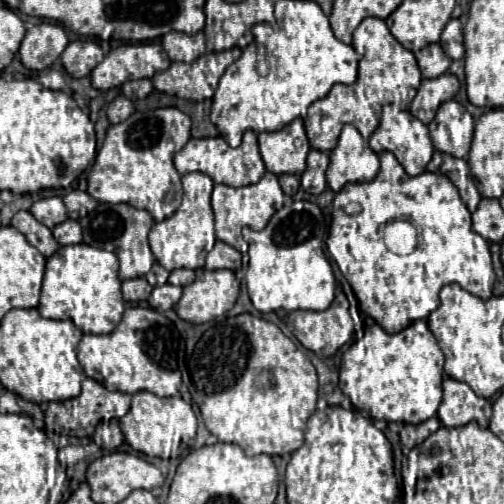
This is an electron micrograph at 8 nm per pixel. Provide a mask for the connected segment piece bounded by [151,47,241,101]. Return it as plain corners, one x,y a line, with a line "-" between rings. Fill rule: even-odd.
229,49
219,53
207,53
191,63
171,63
167,71
157,73
151,81
161,93
181,99
203,101
215,93
215,87
225,69
239,59
241,49

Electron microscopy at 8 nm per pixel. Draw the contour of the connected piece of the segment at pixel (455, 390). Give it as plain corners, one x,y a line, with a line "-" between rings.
447,377
443,381
443,401
437,417
445,427
463,427
469,421
477,421
481,429
487,429
491,419
491,403
477,397
469,385

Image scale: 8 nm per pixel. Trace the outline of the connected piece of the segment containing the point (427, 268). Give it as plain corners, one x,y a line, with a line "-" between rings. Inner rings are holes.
385,151
379,155
381,159
381,171
373,181
367,183
353,183
343,187
333,199
333,221
327,237
327,249
332,259
349,285
353,287
361,311
365,311
369,317
373,317
387,333
397,333
409,327
413,321
429,317
431,311
437,309
437,299
439,299
439,289
443,285
457,283
465,291
469,291
475,297
489,299
493,295
493,283
495,283
495,273
493,273
493,263
490,252
490,244
477,235
471,229
471,213
467,211
465,203
459,199
457,187
445,177
445,175
435,175
435,173
421,173
417,177
409,177
405,169
399,165
393,153
-
349,203
359,203
361,213
347,215
341,211
341,207
-
397,219
407,219
417,228
417,247
409,255
395,255
389,253
385,243
383,243
383,229
389,221

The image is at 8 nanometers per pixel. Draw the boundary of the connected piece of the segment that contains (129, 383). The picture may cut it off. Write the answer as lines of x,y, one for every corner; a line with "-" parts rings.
129,307
125,309
125,317
117,325
117,329
109,335
83,335
77,347
79,363
87,377
99,381
109,391
123,391
129,395
135,395
137,391
149,391
161,397
173,397
179,393
181,387
181,371
177,365
177,359
185,355
185,339
175,327
173,321
169,321
163,313
149,309
149,307

